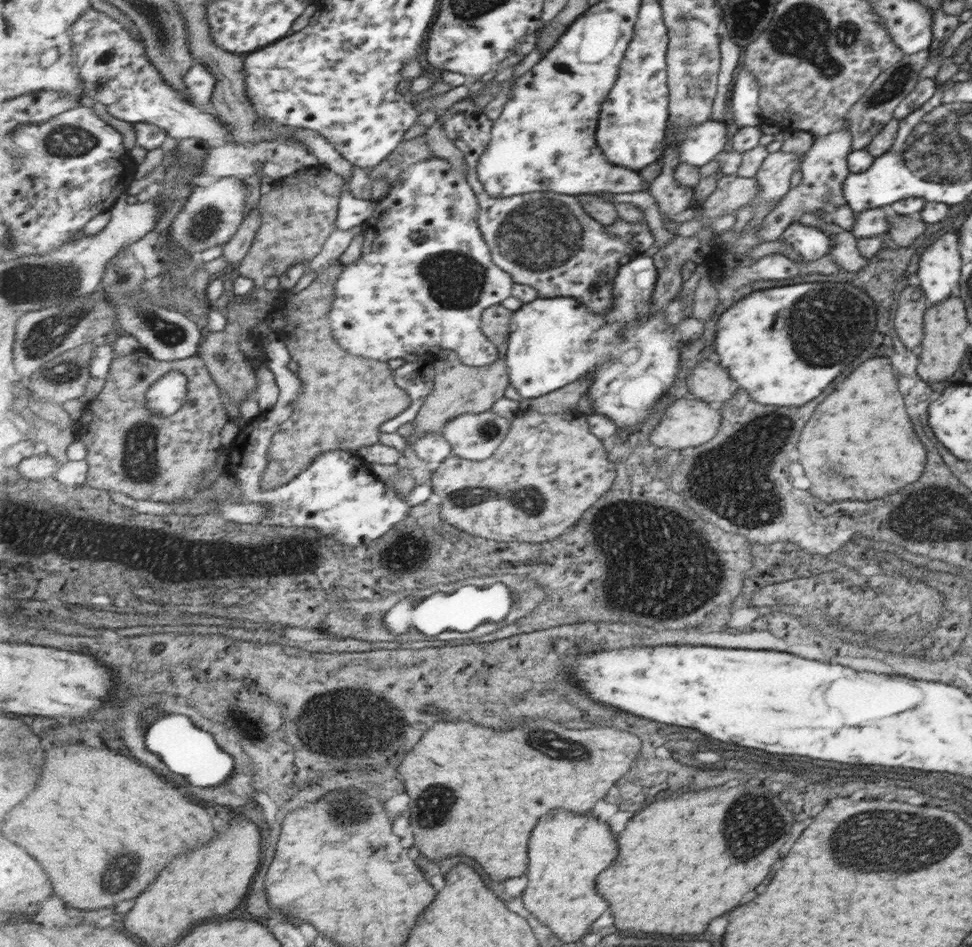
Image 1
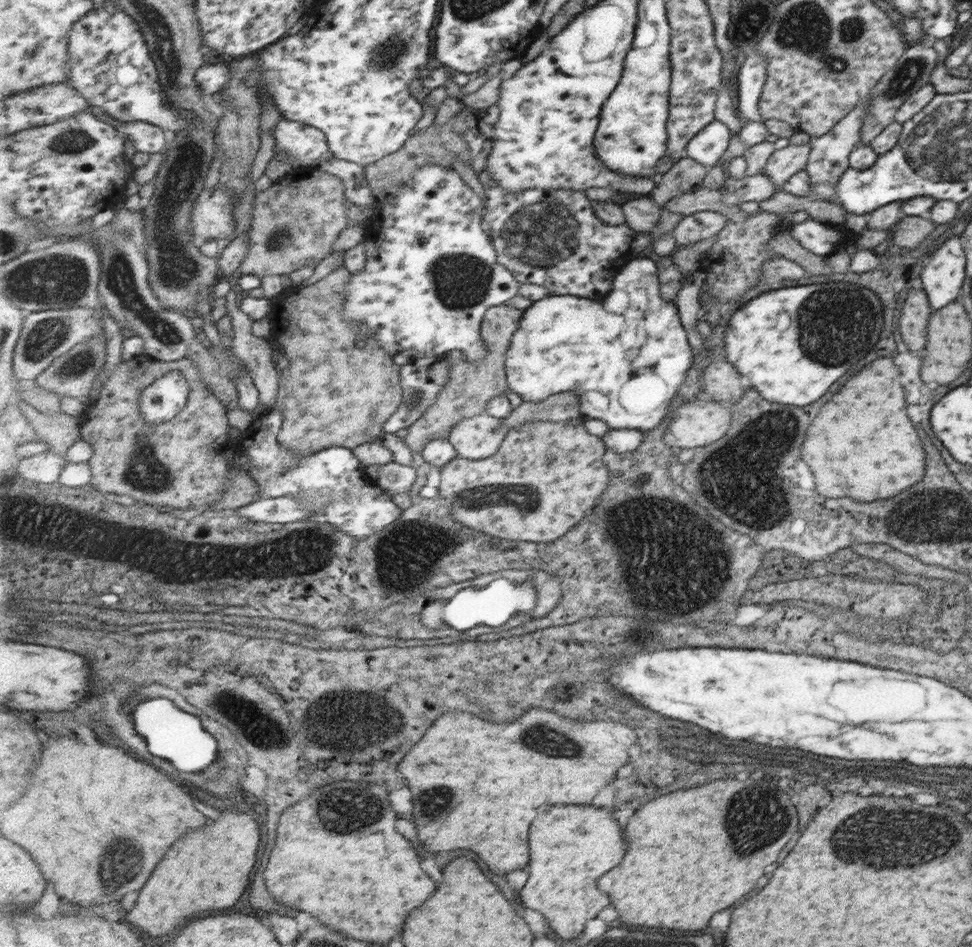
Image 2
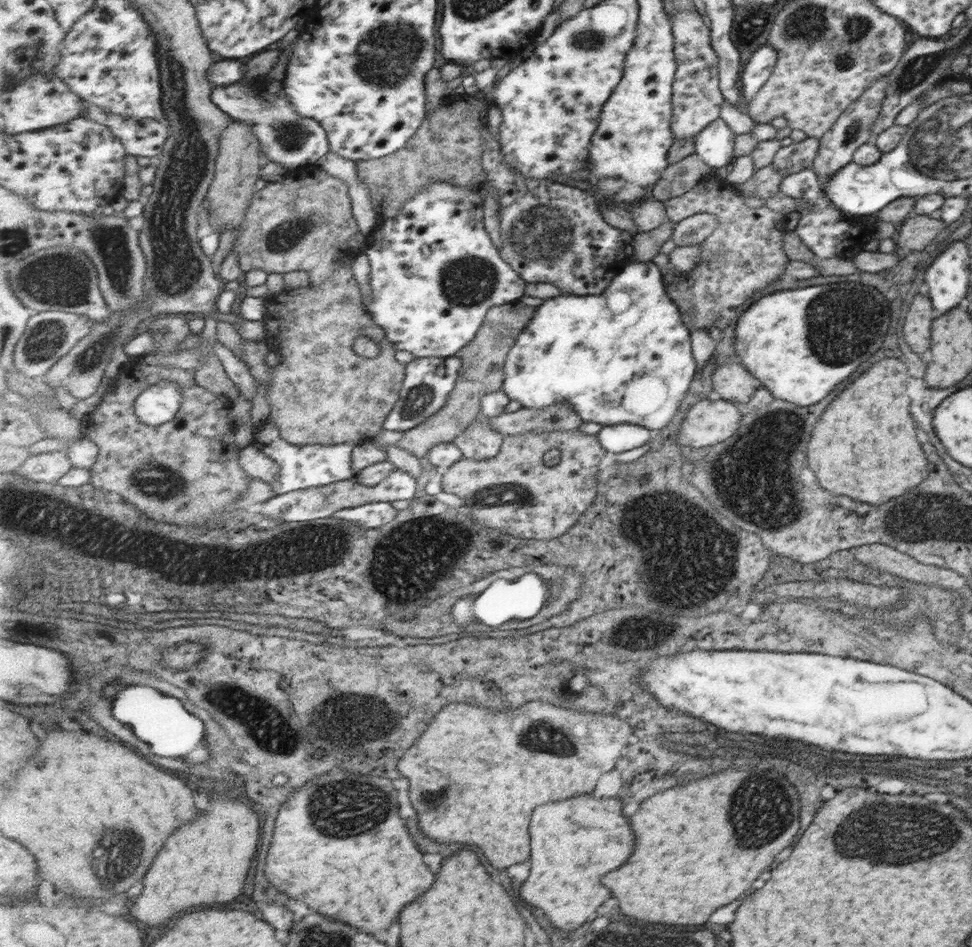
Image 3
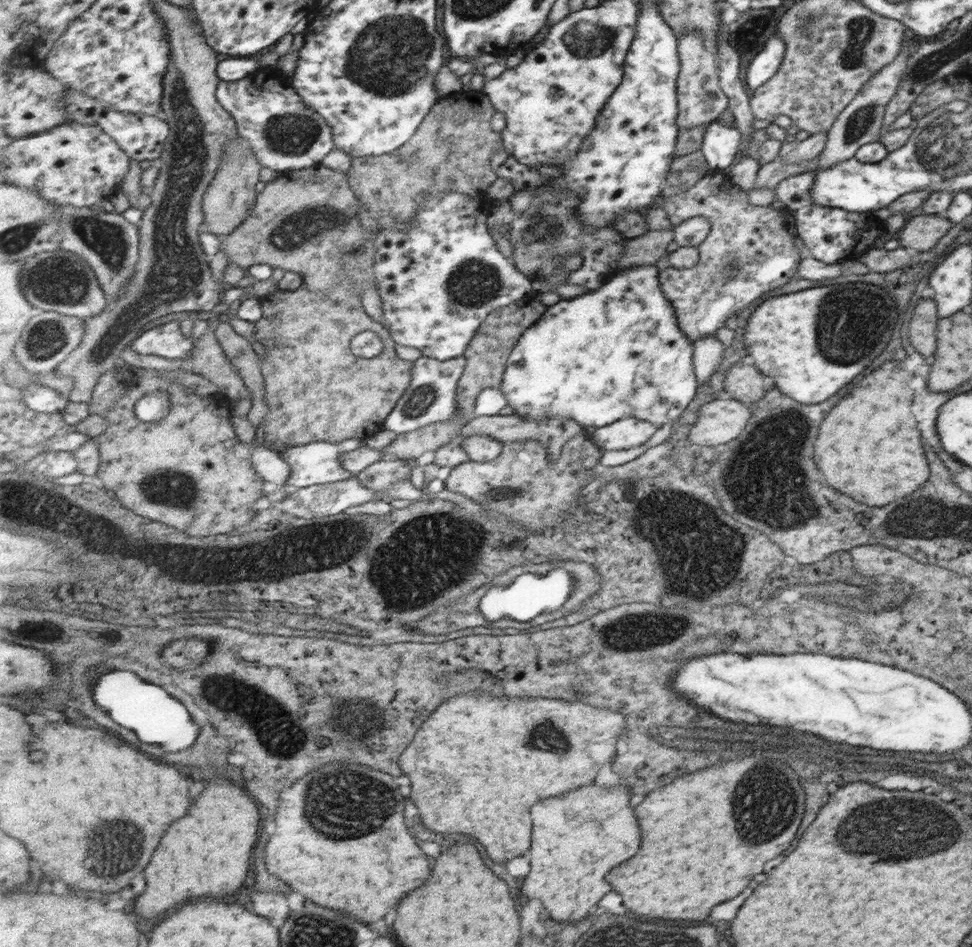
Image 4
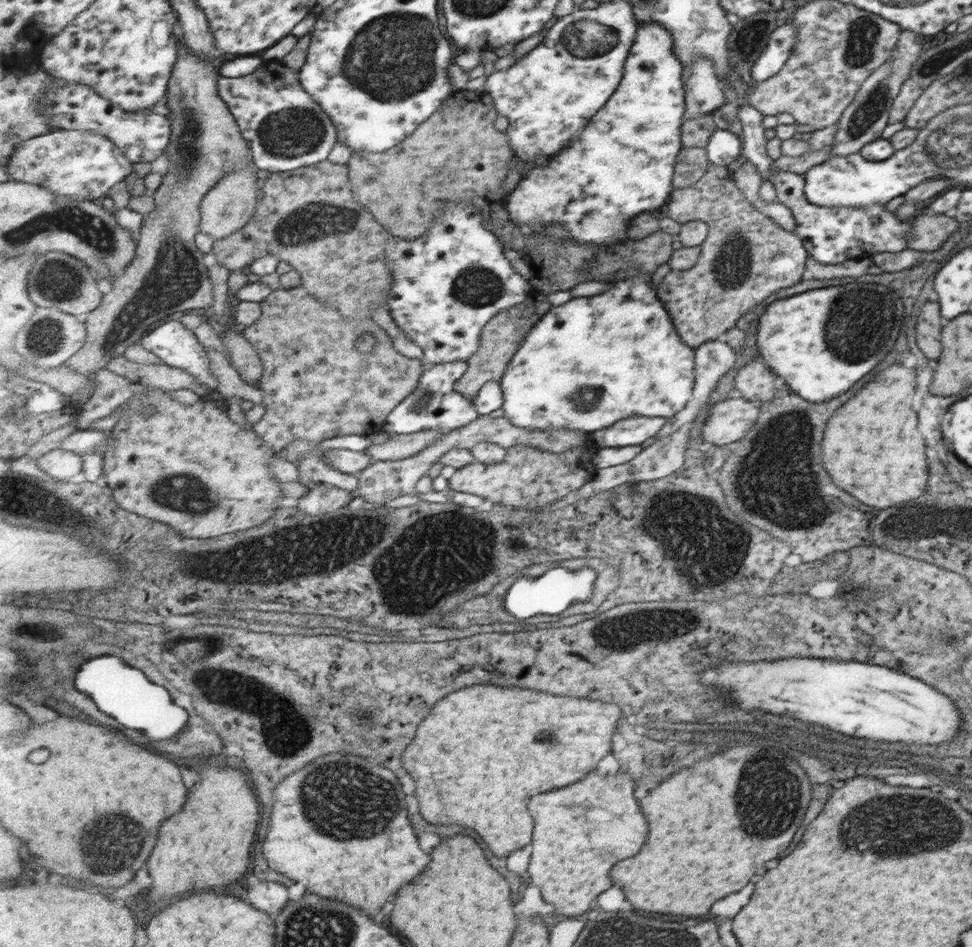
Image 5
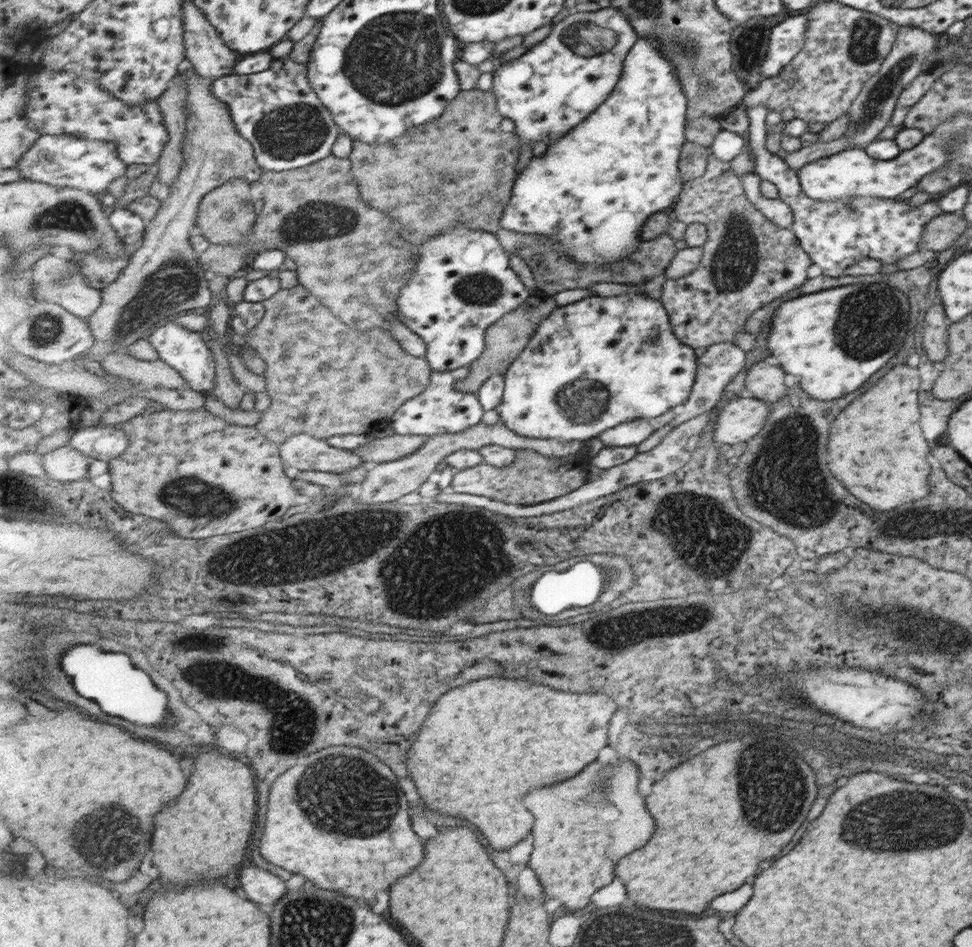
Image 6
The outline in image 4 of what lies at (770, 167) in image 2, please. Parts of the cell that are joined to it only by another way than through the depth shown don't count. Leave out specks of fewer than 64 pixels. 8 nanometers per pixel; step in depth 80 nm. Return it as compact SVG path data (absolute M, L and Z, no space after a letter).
M826 131L801 135L794 142L782 143L776 158L784 162L805 162L816 158L823 148Z

